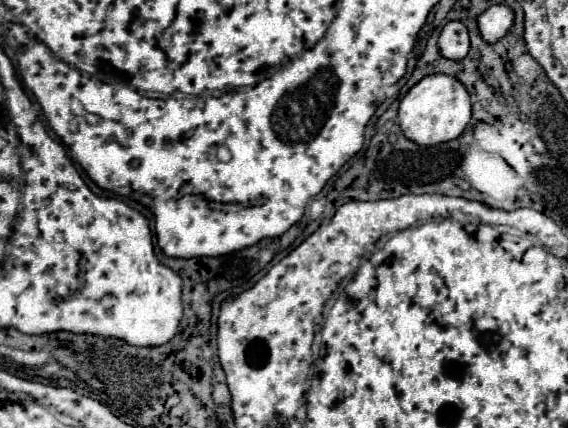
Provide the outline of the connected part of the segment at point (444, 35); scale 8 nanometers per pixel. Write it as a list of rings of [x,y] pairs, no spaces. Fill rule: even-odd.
[[[448,22],[444,30],[440,32],[438,46],[442,56],[450,60],[464,60],[466,54],[470,52],[470,36],[468,28],[462,22]]]

